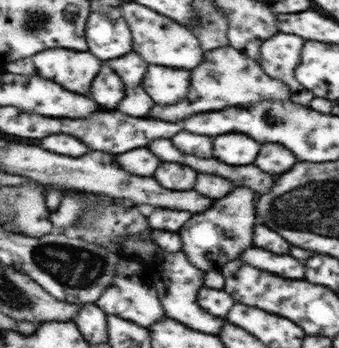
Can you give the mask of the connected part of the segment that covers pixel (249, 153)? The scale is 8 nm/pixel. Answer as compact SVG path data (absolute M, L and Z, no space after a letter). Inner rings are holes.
M227 133L215 139L215 159L227 165L249 165L259 153L259 143L243 133Z

